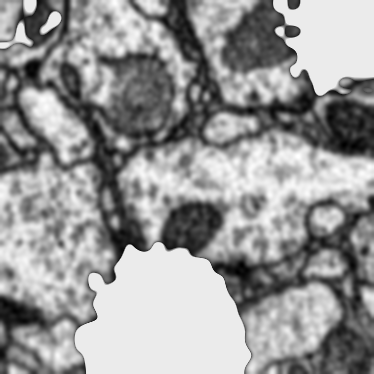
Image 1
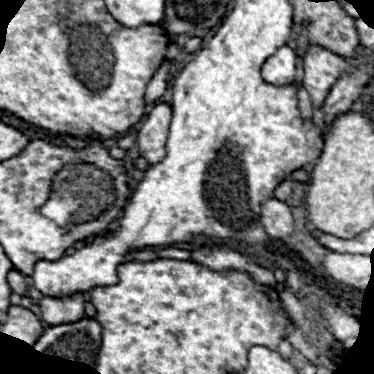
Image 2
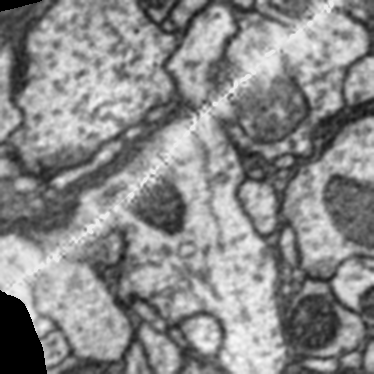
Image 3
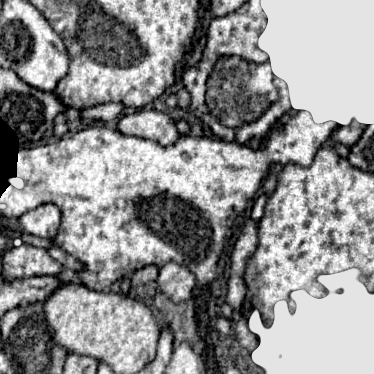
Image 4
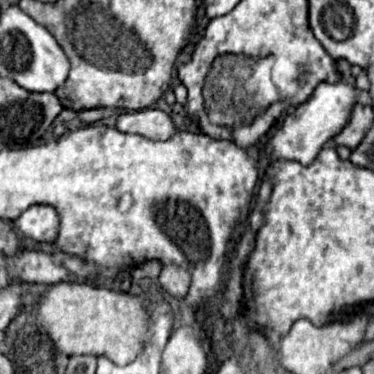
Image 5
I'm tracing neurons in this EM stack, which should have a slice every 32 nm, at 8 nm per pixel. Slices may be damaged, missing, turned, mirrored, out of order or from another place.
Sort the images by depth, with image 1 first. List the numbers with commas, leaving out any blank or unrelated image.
1, 5, 3, 4, 2

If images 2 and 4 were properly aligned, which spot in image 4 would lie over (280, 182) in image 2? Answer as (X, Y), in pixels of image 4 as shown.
(141, 268)

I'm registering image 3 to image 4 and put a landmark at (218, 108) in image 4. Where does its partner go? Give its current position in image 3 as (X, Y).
(264, 130)

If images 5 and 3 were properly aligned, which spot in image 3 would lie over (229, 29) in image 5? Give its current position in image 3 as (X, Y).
(326, 92)

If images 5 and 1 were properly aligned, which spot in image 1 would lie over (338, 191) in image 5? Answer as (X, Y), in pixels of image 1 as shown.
(34, 193)

